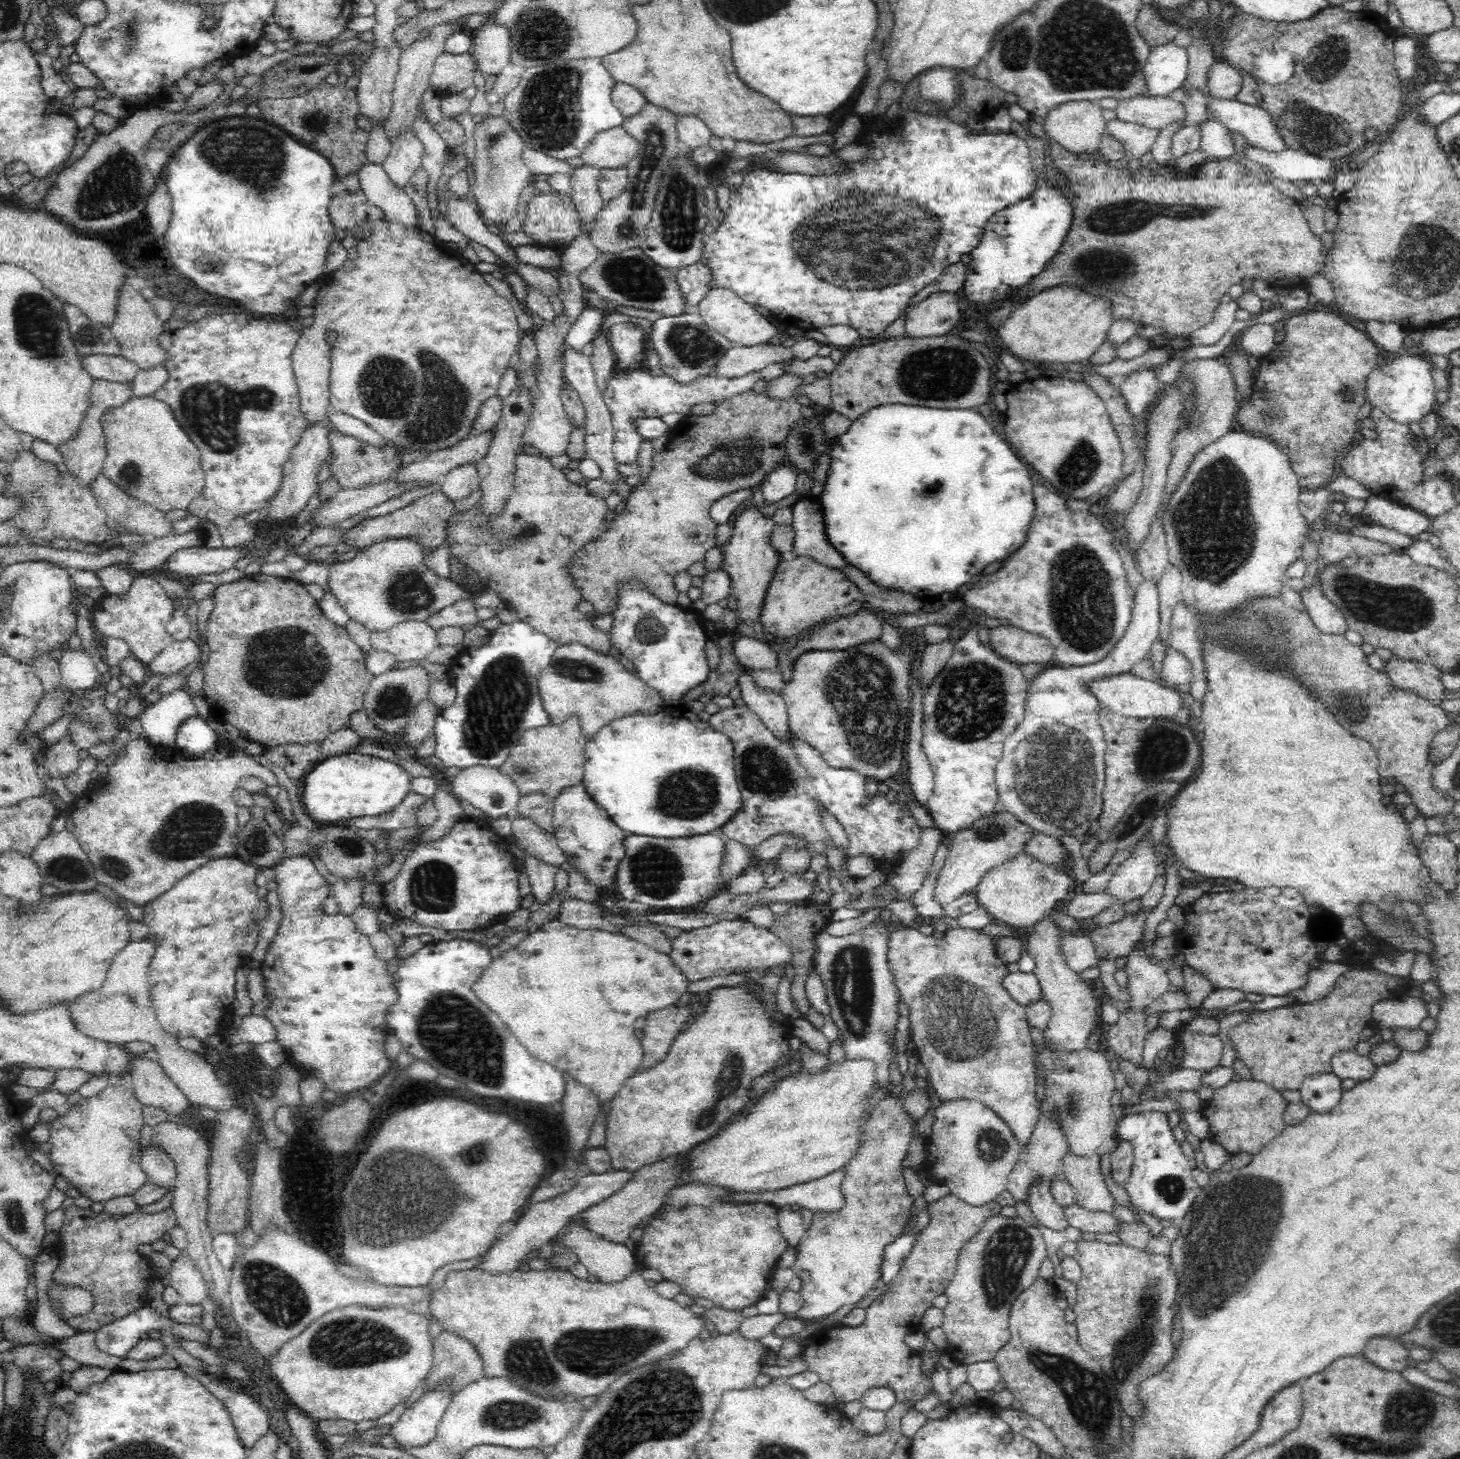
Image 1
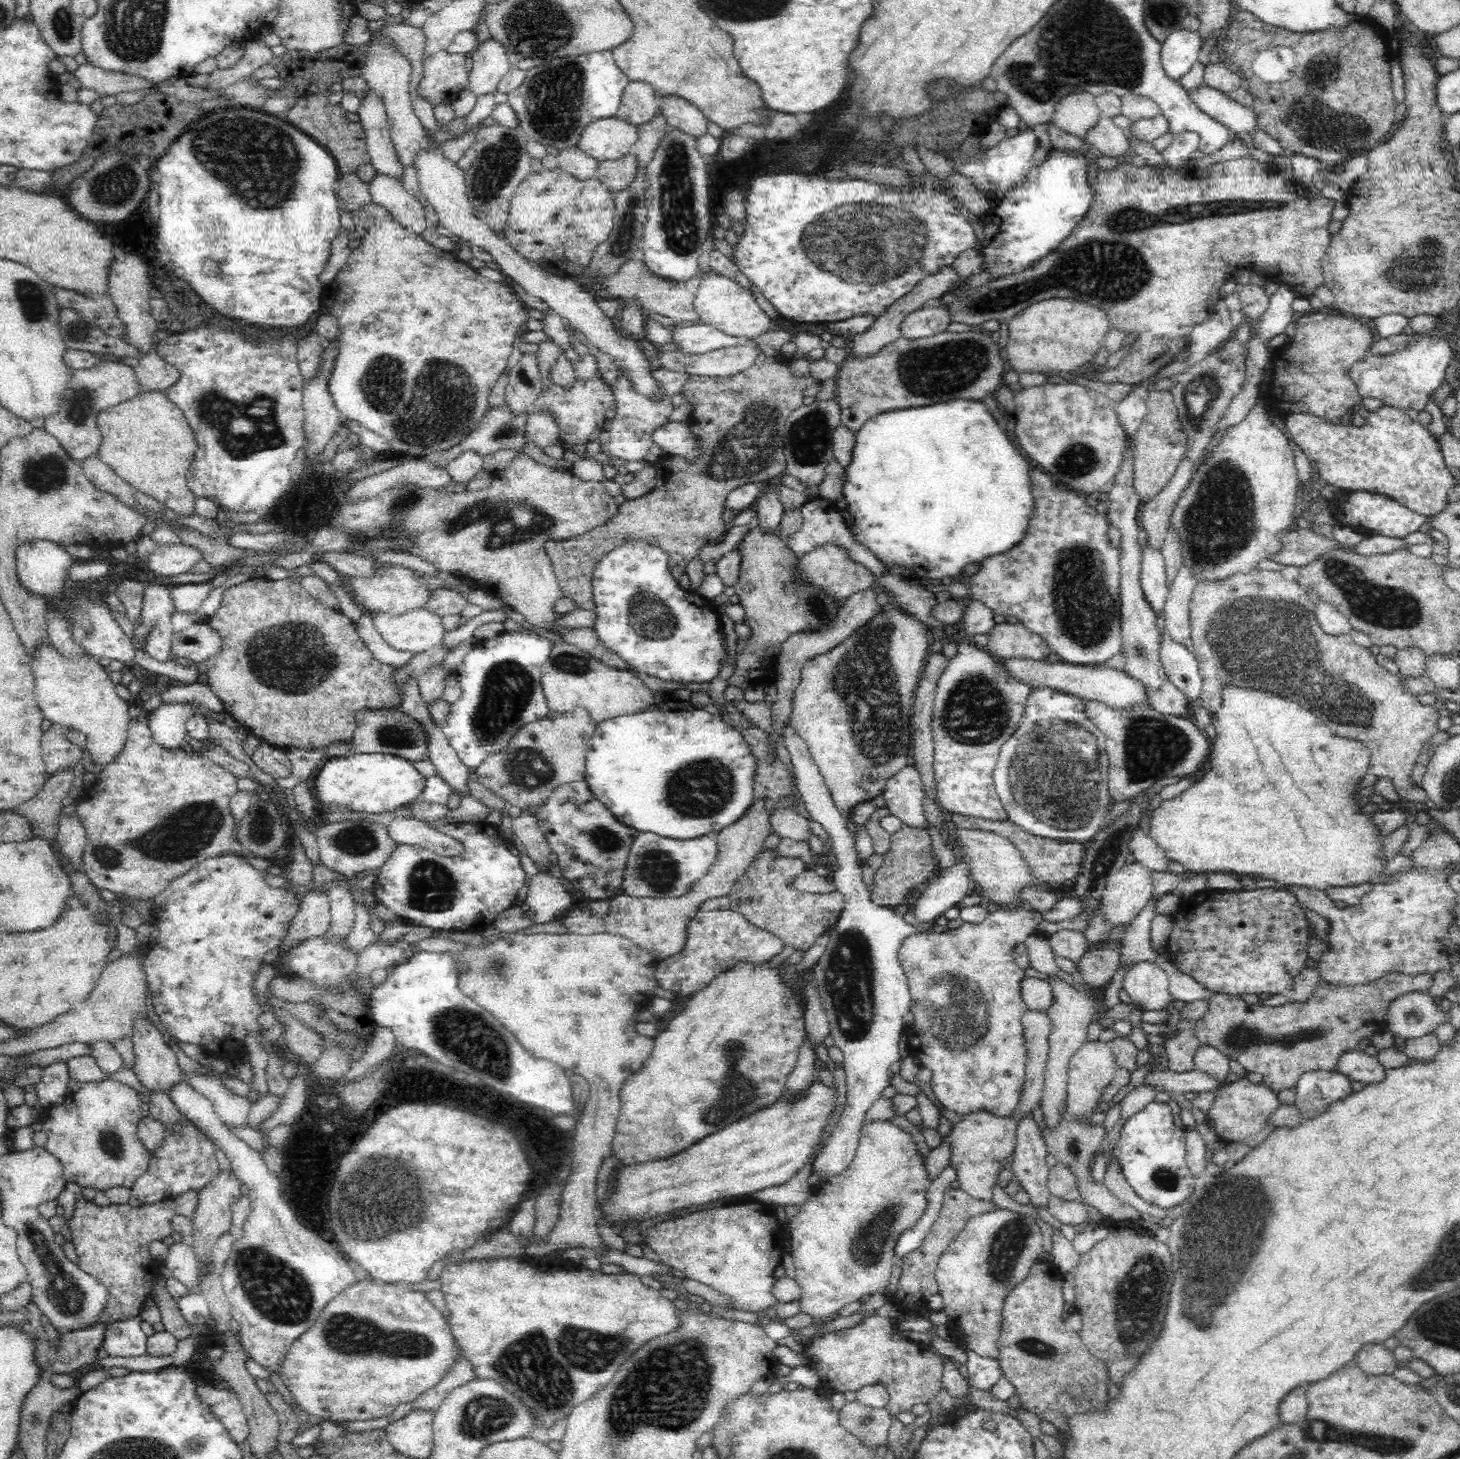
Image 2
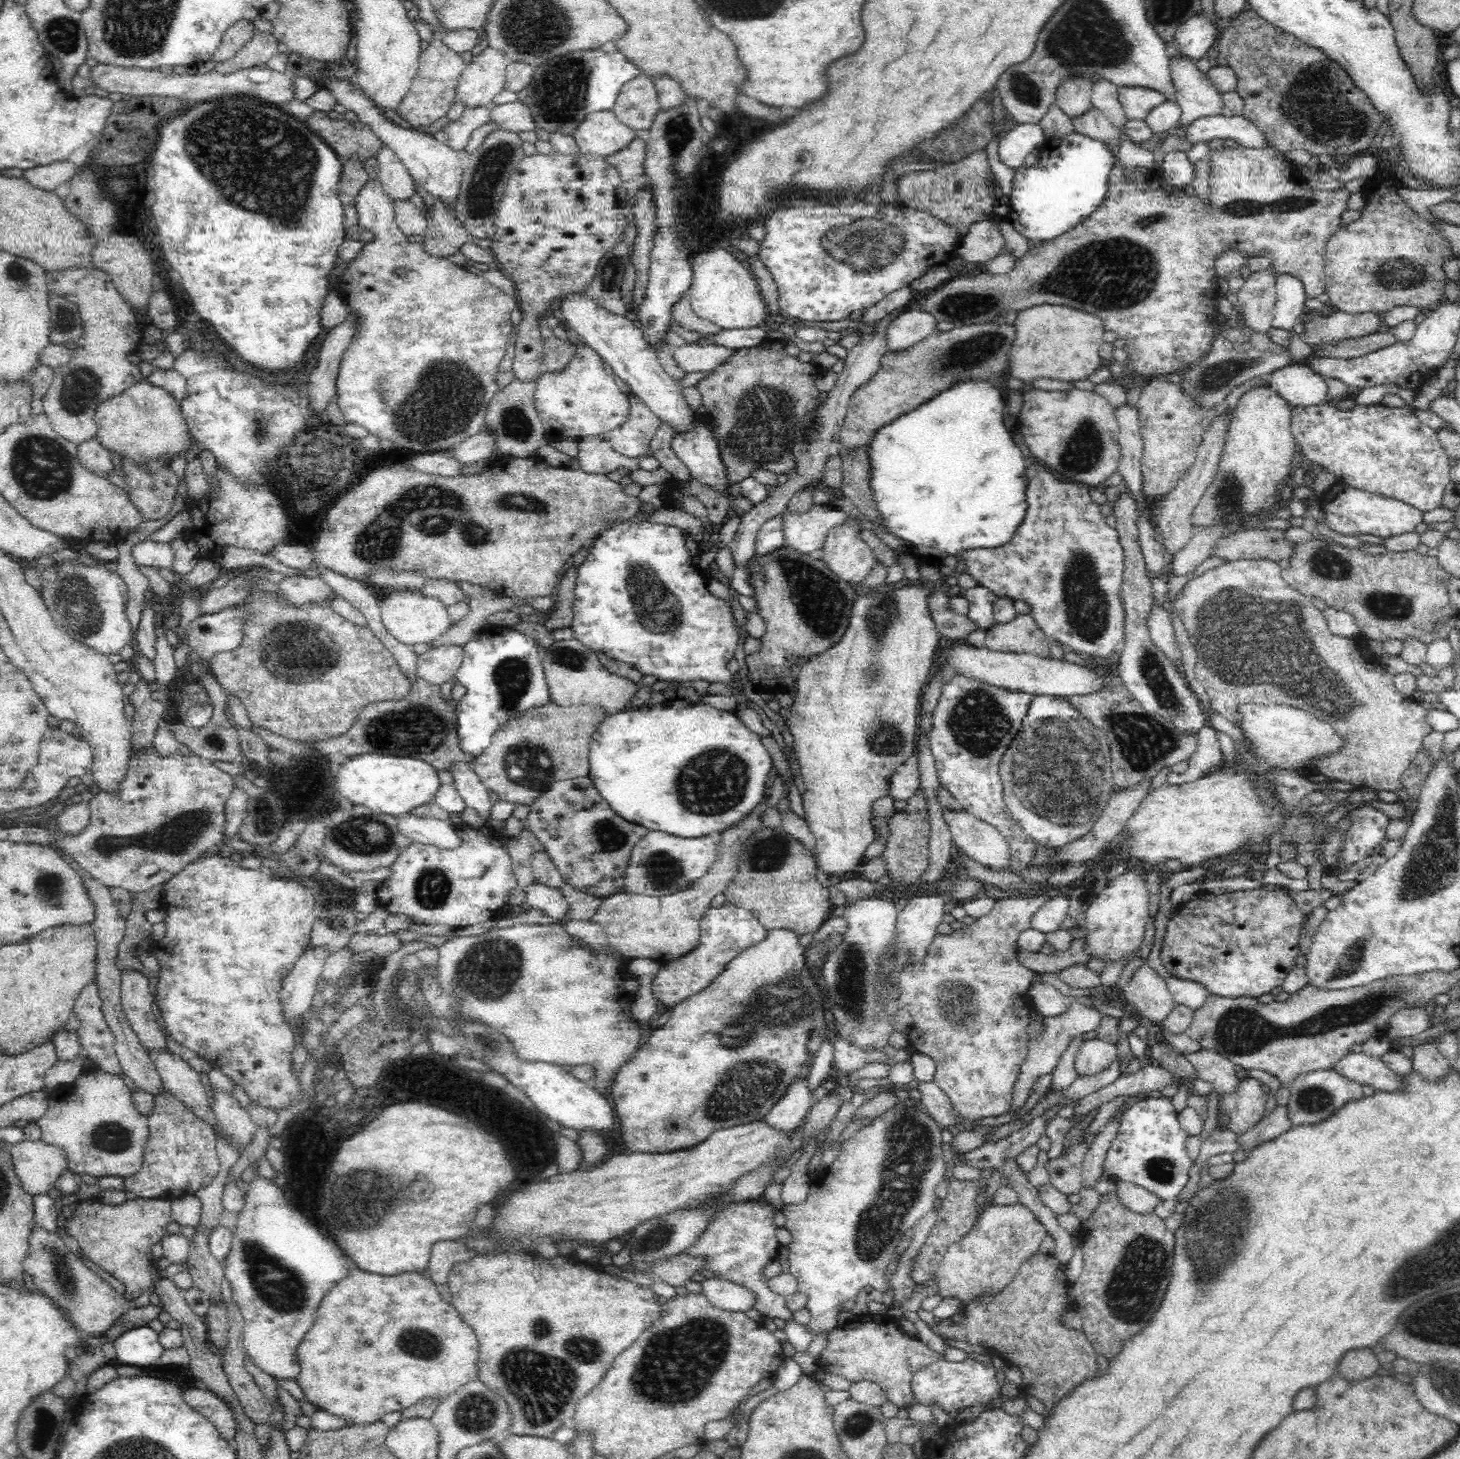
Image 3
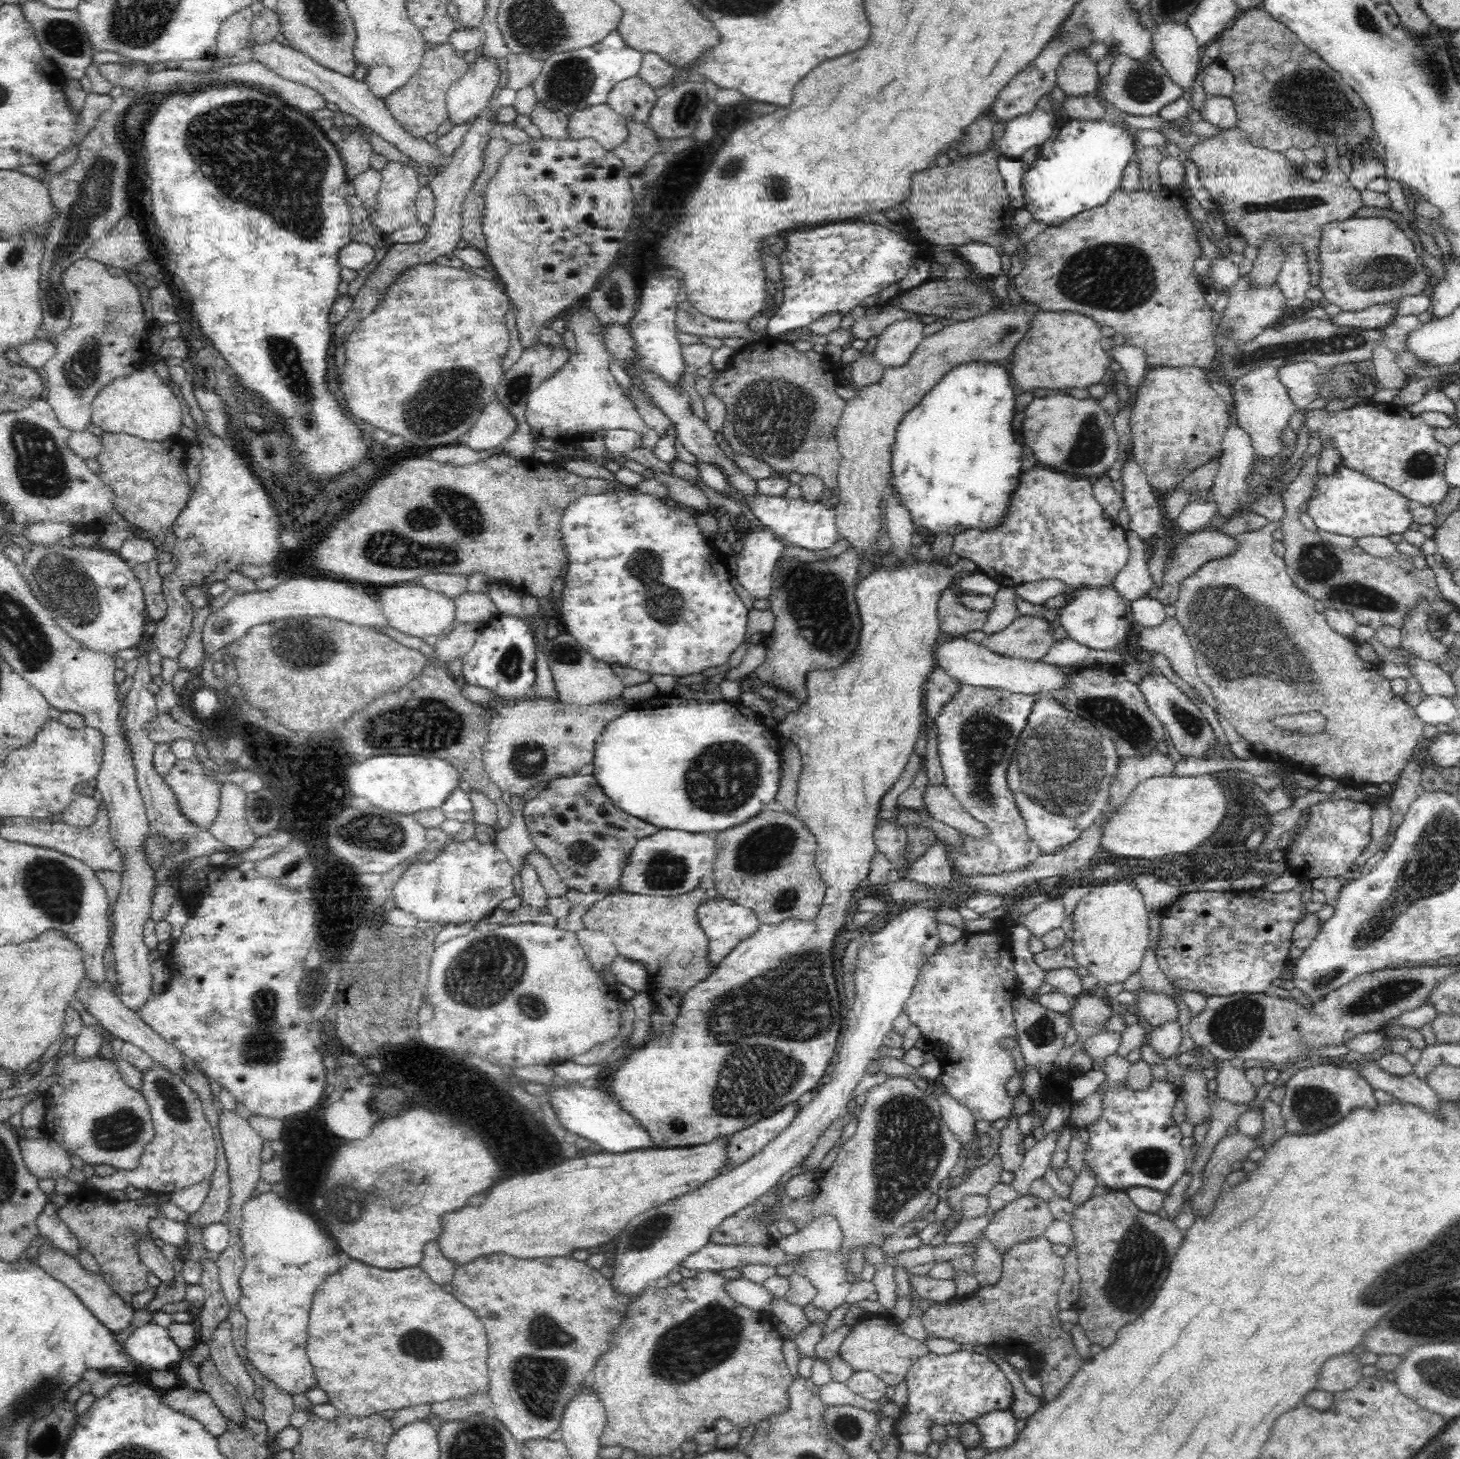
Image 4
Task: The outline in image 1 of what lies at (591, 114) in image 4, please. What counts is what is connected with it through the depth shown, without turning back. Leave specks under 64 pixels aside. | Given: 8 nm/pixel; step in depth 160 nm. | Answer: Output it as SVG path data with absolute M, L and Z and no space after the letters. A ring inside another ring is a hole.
M622 125L598 131L581 150L585 163L598 168L623 167L636 155L638 141Z

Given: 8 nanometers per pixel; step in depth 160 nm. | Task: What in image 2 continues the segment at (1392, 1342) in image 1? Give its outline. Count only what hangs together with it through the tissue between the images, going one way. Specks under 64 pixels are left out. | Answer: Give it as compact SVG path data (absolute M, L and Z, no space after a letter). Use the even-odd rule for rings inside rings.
M1378 1344L1364 1345L1353 1358L1356 1366L1364 1373L1372 1376L1390 1374L1398 1367L1393 1361L1392 1354Z

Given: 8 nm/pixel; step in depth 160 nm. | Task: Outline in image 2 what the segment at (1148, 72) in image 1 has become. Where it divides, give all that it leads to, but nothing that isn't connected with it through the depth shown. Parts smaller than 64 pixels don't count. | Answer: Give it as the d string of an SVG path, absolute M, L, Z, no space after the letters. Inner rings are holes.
M1180 28L1168 36L1162 43L1160 59L1166 74L1180 80L1193 64L1198 62L1198 52L1202 48L1203 38L1198 31Z

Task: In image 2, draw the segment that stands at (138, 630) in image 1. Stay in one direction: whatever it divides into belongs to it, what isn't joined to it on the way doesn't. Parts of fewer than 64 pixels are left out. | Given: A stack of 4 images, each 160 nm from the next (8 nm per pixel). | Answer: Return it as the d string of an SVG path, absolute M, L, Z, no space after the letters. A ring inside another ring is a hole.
M146 584L144 590L144 614L141 626L152 623L152 630L143 640L144 649L154 660L166 662L172 654L172 623L178 616L172 608L170 585Z

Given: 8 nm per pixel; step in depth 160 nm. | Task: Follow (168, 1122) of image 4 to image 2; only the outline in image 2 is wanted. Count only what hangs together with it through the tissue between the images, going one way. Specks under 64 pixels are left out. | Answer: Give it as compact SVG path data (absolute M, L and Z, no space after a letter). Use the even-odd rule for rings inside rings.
M182 1116L173 1125L164 1127L163 1139L151 1152L148 1168L132 1184L131 1197L141 1205L150 1205L189 1191L199 1192L213 1182L220 1170L212 1140L208 1140L202 1129L198 1130L191 1120Z

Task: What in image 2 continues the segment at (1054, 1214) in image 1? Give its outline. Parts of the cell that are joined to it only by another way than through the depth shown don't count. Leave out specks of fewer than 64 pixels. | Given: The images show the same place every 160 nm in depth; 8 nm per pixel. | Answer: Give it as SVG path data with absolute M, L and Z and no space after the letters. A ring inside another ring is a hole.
M998 905L988 913L988 916L982 921L977 923L963 923L955 929L948 929L946 931L936 932L918 932L906 937L900 950L898 950L898 958L903 968L904 974L907 978L909 993L911 994L911 1005L909 1011L914 1017L914 1028L912 1028L912 1036L918 1041L918 1047L911 1048L911 1055L918 1060L921 1065L928 1066L932 1070L932 1082L930 1082L931 1089L935 1097L942 1106L953 1110L954 1112L962 1115L988 1113L1000 1115L1009 1115L1011 1110L1019 1103L1020 1094L1023 1089L1025 1081L1025 1068L1027 1061L1027 1047L1025 1046L1024 1027L1022 1024L1022 1016L1028 1011L1026 1003L1022 998L1022 986L1025 980L1026 972L1018 966L1012 956L1012 950L1023 944L1023 942L1038 930L1038 924L1042 922L1042 913L1038 909L1032 909L1026 905ZM1032 1113L1028 1114L1024 1120L1020 1120L1020 1122L1018 1122L1015 1150L1012 1152L1012 1155L1012 1174L1018 1178L1022 1189L1024 1189L1029 1195L1031 1200L1030 1203L1032 1203L1036 1209L1046 1209L1048 1198L1050 1198L1050 1192L1048 1191L1047 1186L1049 1168L1046 1160L1044 1159L1047 1152L1039 1127L1032 1119Z

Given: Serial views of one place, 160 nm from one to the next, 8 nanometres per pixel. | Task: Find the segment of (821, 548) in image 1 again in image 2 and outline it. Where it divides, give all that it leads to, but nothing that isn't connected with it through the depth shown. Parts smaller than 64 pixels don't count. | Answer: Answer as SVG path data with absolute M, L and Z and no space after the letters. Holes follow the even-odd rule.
M814 498L802 506L801 511L803 516L801 527L792 534L789 534L788 538L785 539L788 546L796 553L796 556L802 557L822 543L830 541L846 547L848 553L856 561L864 563L876 578L888 571L886 563L878 559L878 555L870 547L866 547L862 541L858 541L858 537L854 535L854 531L850 529L849 523L846 521L845 515L837 509L837 506L831 500Z

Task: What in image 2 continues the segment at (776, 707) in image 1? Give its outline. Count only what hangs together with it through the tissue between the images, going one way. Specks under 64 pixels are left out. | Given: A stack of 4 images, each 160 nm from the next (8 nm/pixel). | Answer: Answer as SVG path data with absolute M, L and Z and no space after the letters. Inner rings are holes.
M789 725L785 729L786 741L796 779L796 788L812 820L820 823L833 839L836 868L831 878L836 890L843 894L843 907L835 931L818 962L813 965L811 981L814 982L821 1005L829 1020L829 1029L835 1045L843 1054L846 1073L846 1102L836 1127L830 1138L817 1153L813 1161L812 1172L820 1176L819 1184L830 1175L840 1174L854 1158L865 1110L889 1086L888 1072L893 1062L900 1060L900 1036L905 1022L903 1016L909 1011L911 994L907 978L901 967L898 950L903 940L918 932L946 931L945 926L933 925L919 930L906 922L902 911L893 907L883 907L876 903L870 893L870 887L864 883L858 865L855 842L845 829L844 819L839 815L829 788L825 784L814 759L802 739Z

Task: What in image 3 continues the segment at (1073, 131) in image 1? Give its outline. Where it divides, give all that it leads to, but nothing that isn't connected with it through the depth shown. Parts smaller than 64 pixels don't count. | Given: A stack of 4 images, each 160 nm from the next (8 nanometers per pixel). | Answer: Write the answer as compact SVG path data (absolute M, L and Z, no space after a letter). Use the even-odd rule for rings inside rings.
M1064 77L1057 86L1055 103L1066 114L1073 117L1086 112L1093 104L1091 103L1092 79L1088 77Z

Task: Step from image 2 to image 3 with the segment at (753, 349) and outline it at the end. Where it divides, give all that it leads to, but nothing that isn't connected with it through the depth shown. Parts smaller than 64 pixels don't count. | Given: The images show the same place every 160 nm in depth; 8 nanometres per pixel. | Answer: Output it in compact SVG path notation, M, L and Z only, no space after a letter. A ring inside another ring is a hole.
M703 342L686 343L674 351L673 358L685 374L694 372L712 373L722 366L734 352L718 344L706 345Z

